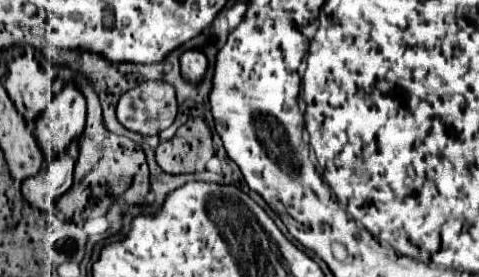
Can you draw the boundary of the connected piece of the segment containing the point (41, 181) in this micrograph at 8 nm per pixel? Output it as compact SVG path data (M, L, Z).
M78 145L66 147L66 151L58 153L56 159L46 163L36 175L22 181L22 193L30 205L52 213L56 199L66 193L72 185L74 163L78 157Z

